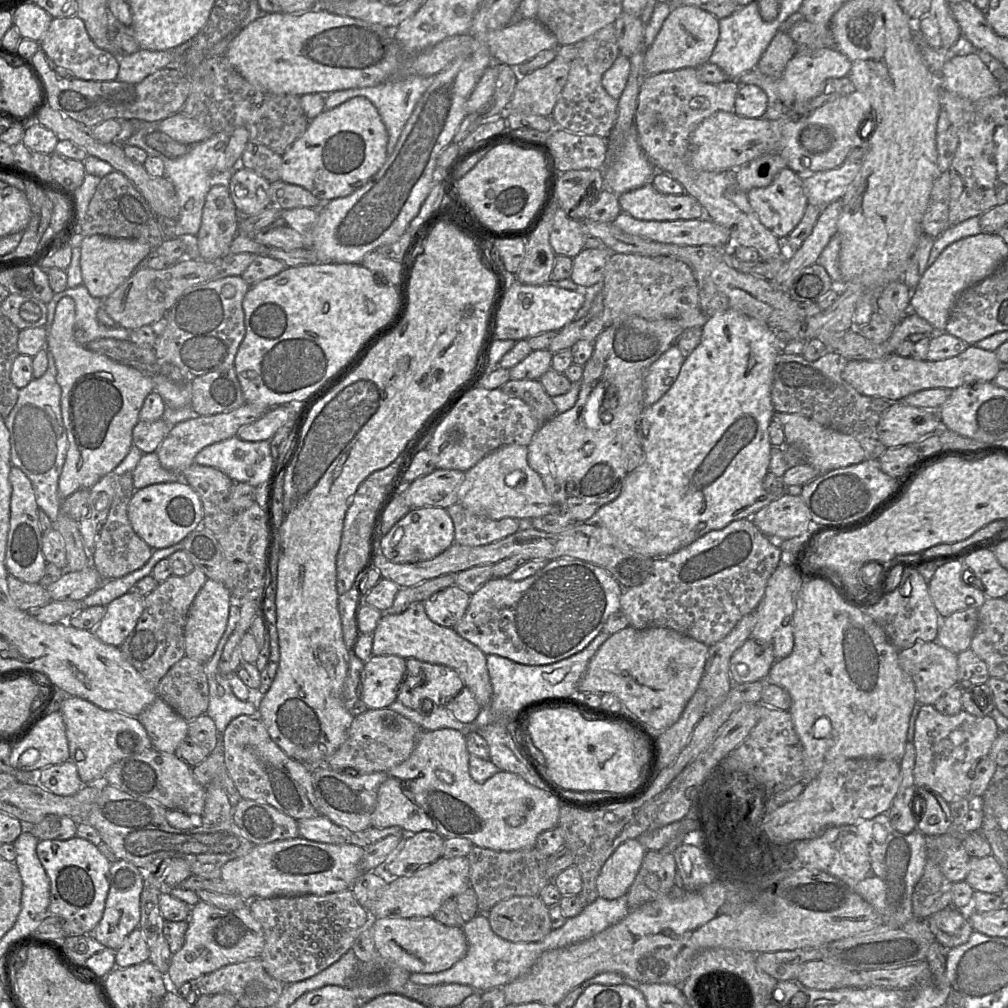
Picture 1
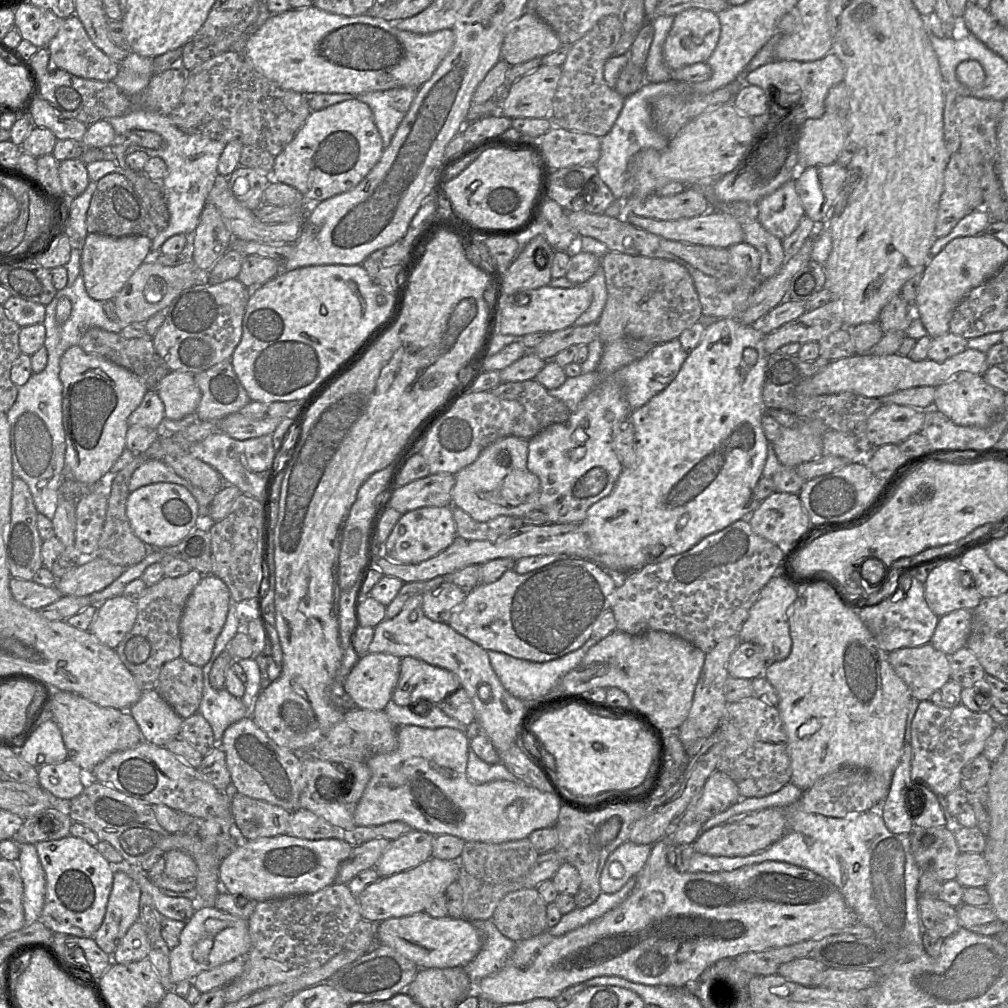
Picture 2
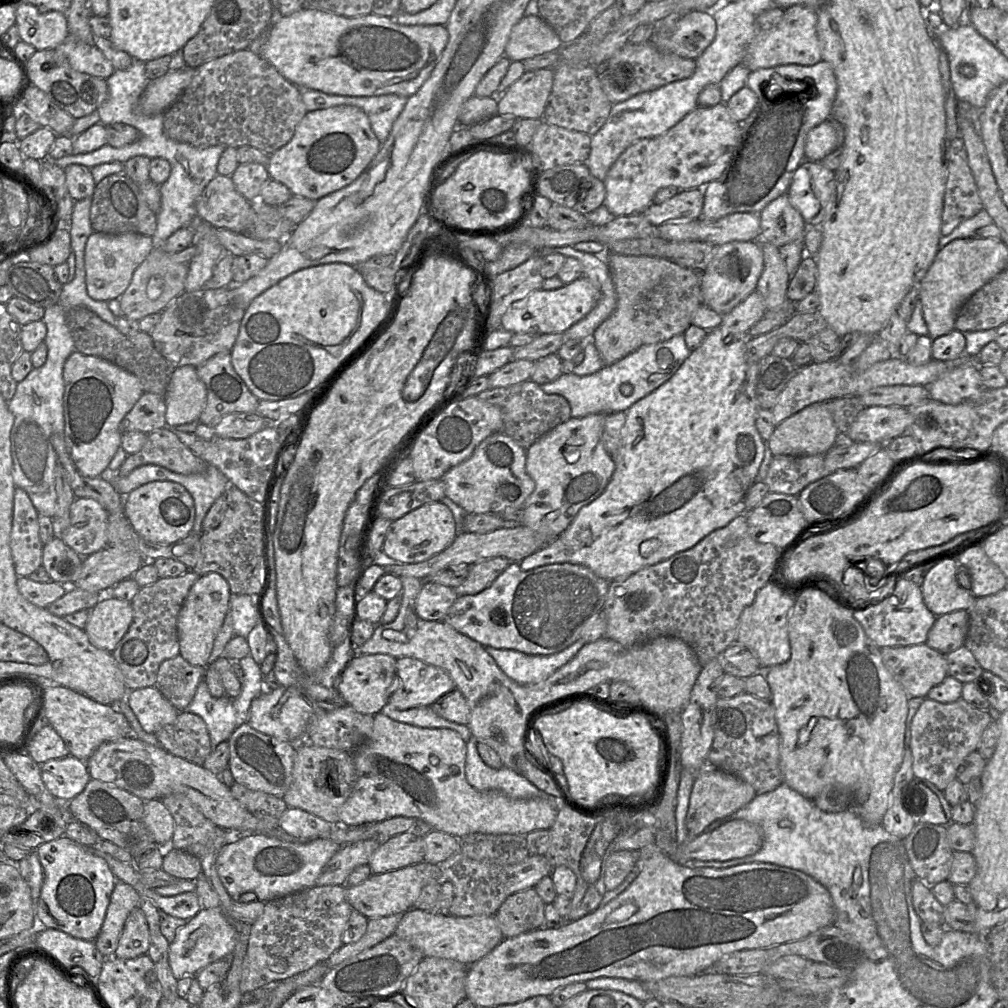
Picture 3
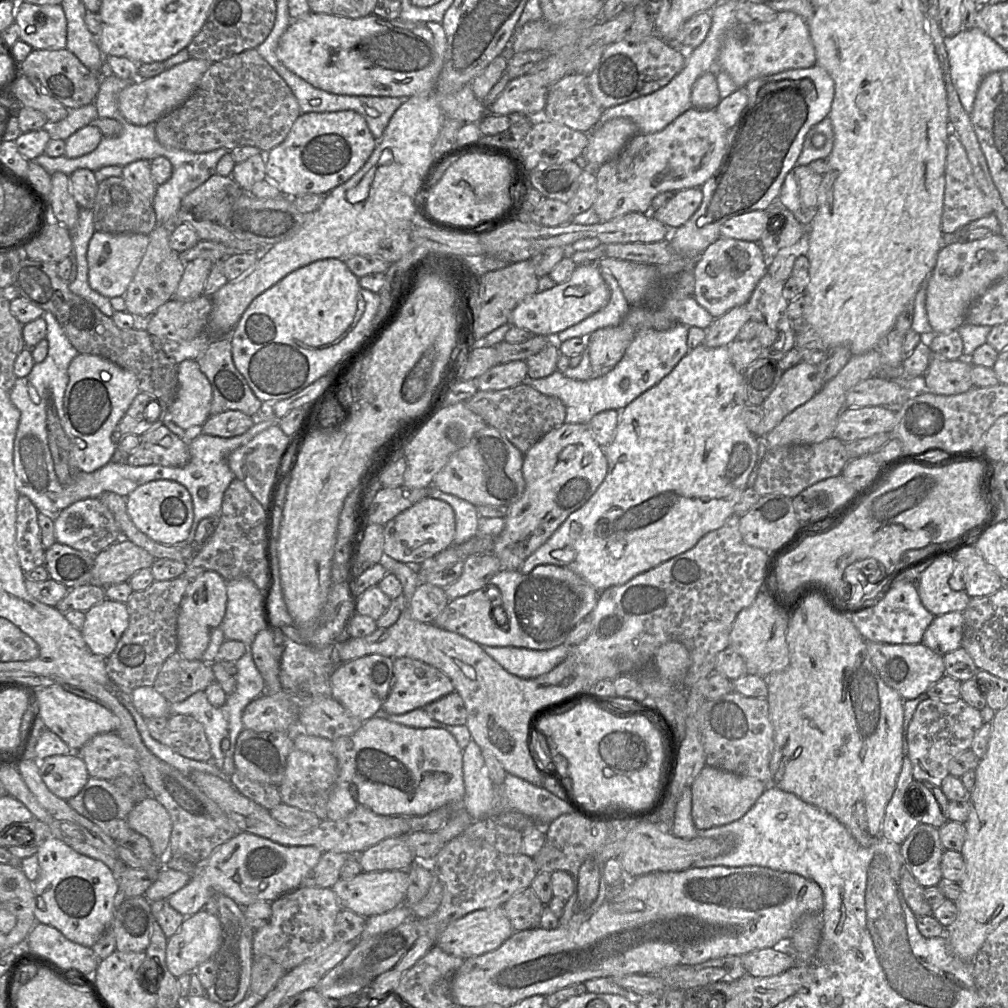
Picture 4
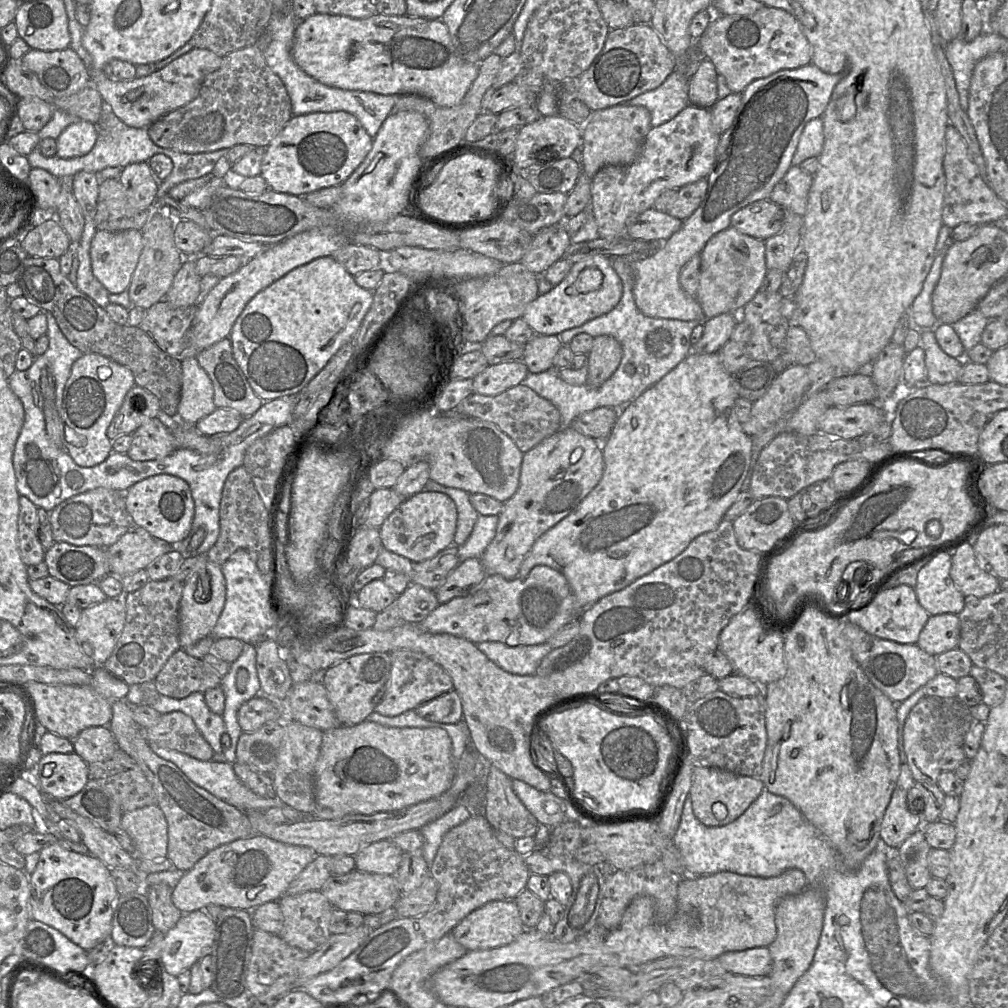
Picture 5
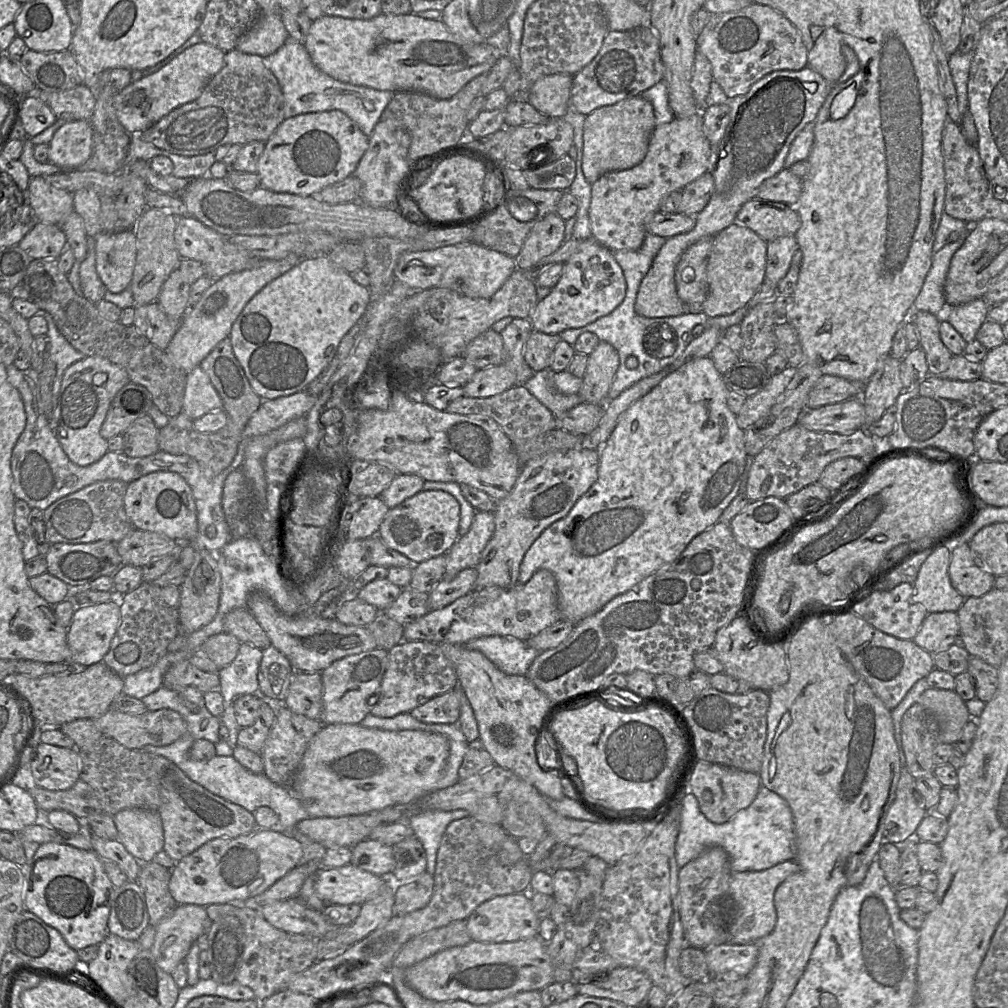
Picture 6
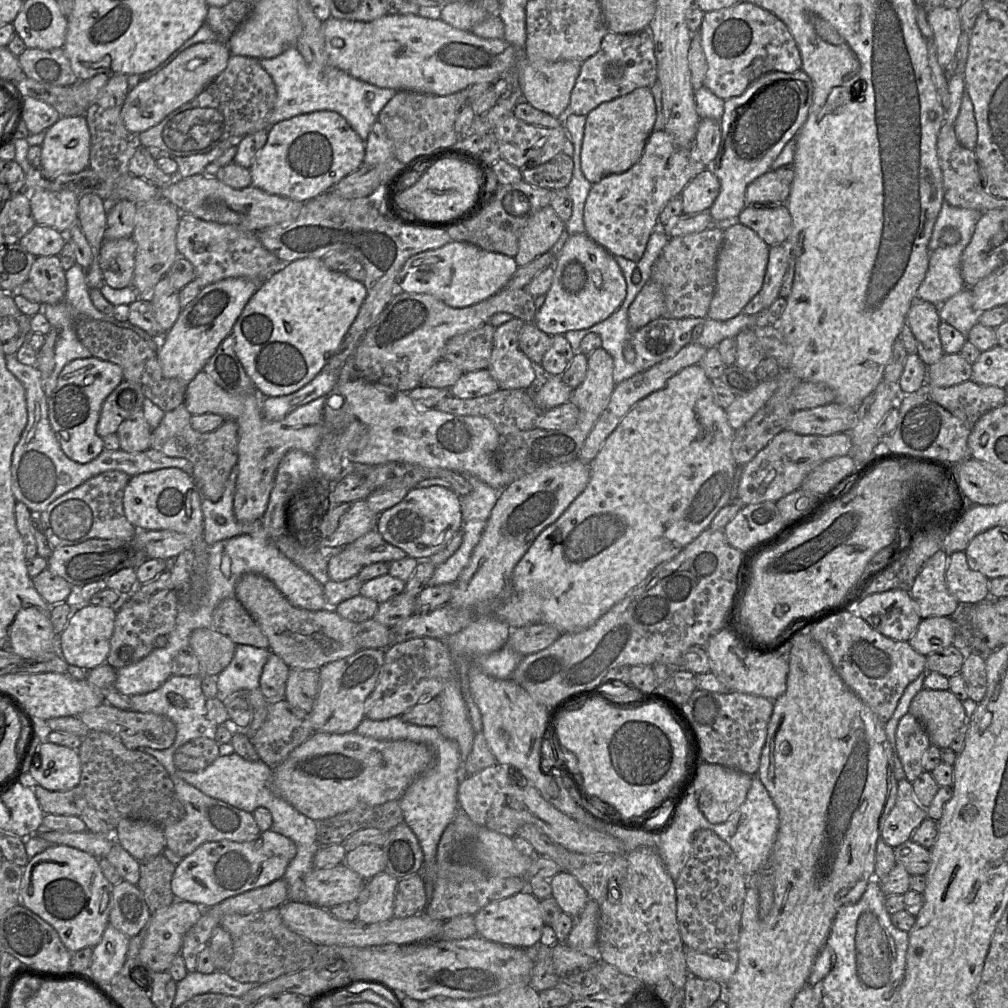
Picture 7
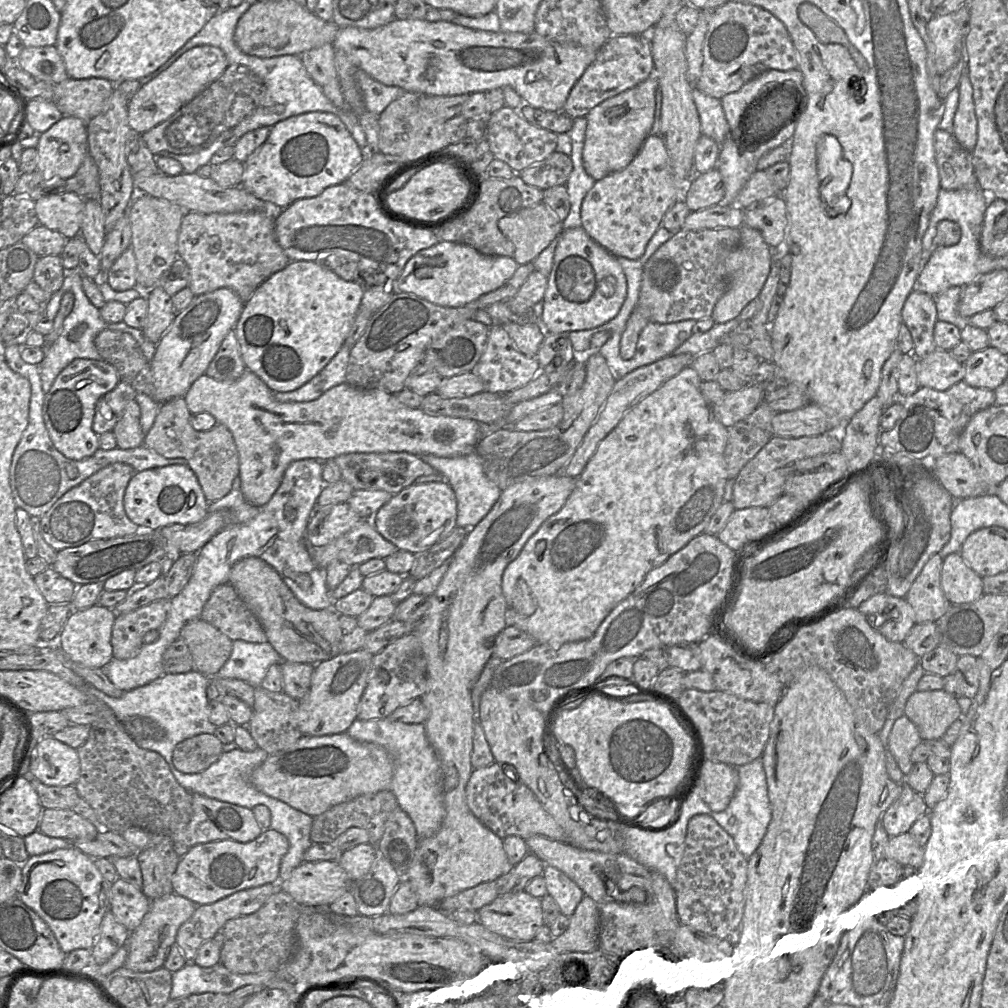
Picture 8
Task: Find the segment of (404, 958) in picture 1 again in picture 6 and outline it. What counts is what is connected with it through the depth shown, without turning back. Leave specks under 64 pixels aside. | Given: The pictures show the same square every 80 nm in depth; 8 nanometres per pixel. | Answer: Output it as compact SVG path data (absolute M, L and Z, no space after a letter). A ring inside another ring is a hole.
M529 892L493 897L480 904L466 919L471 940L488 943L527 940L538 935L540 919L535 915Z

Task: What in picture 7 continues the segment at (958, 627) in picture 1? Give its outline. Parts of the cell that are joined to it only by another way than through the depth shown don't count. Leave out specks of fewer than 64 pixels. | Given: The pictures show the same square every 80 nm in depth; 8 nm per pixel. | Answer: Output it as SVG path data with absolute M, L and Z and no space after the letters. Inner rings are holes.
M930 617L921 620L908 643L915 651L927 657L951 646L956 634L957 625L952 617Z

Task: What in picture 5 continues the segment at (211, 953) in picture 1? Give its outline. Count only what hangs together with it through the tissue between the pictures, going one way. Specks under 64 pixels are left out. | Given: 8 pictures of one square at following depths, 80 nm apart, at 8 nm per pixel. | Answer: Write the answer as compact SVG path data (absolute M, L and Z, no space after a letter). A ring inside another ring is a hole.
M204 910L182 913L176 925L164 936L161 952L162 962L166 971L177 977L182 971L198 963L201 958L211 954L216 931L216 923Z

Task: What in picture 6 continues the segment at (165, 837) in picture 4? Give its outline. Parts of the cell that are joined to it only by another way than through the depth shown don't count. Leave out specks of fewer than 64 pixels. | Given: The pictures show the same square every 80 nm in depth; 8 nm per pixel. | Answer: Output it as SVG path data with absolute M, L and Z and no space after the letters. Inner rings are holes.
M127 808L113 816L118 840L140 865L164 851L164 832L158 810Z

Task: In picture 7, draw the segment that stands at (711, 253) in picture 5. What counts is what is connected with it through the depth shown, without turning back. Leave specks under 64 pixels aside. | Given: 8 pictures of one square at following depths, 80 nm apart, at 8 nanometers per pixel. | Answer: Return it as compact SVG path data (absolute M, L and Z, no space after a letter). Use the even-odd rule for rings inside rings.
M737 222L724 229L716 260L715 291L706 317L724 321L741 313L762 287L768 257L769 246L751 228Z

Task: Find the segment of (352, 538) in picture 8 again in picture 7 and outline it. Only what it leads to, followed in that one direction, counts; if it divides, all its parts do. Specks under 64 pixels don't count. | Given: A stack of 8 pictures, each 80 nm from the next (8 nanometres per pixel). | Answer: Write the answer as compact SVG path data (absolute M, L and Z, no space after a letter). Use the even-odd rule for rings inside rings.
M373 529L345 547L354 549L359 562L365 566L376 562L391 563L407 556L402 549L388 543L381 534Z

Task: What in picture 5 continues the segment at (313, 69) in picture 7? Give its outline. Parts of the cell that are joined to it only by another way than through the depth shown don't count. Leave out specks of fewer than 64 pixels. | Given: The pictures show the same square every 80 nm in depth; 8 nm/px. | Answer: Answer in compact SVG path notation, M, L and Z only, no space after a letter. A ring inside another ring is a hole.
M273 13L265 33L253 45L261 50L266 64L282 80L291 100L293 116L315 112L345 111L354 115L366 132L374 138L401 95L381 95L329 87L306 74L295 63L291 53L297 23L298 20L292 13Z

